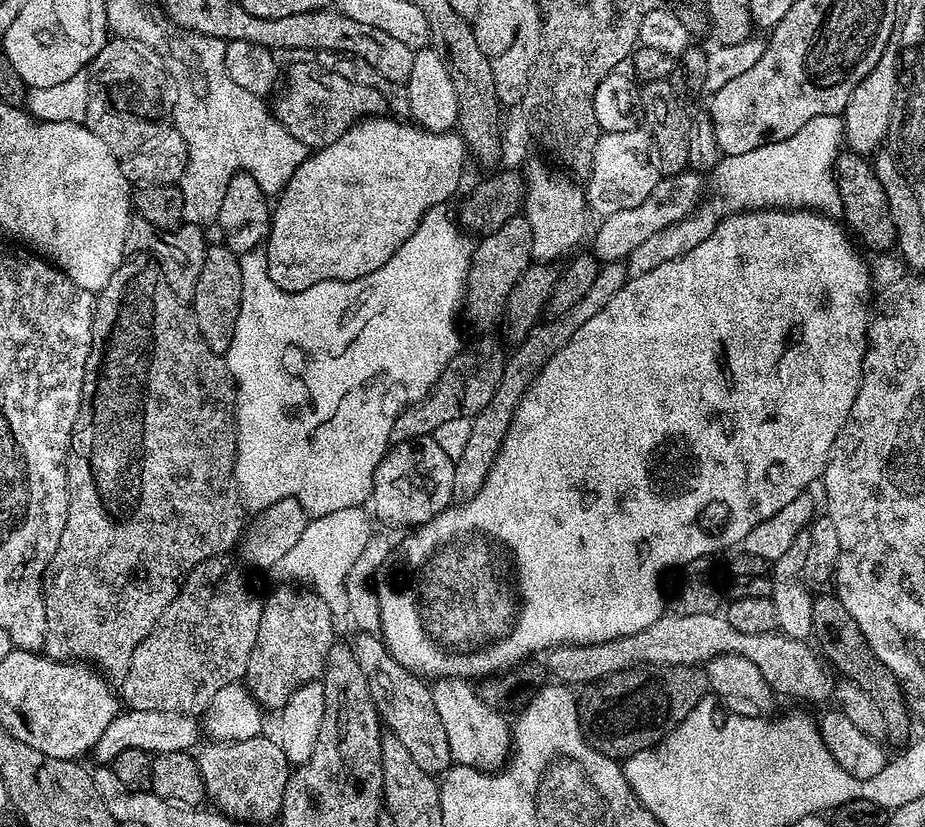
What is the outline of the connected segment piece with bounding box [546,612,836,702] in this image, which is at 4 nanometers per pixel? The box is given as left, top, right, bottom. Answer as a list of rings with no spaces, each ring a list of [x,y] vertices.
[[[667,613],[637,634],[624,635],[604,643],[561,645],[551,649],[546,663],[549,673],[568,686],[588,686],[616,672],[645,664],[693,666],[707,663],[716,656],[740,655],[754,662],[767,678],[773,693],[800,698],[808,702],[824,702],[835,693],[835,683],[828,676],[825,663],[807,641],[792,639],[775,630],[748,634],[733,628],[719,613],[678,615]]]

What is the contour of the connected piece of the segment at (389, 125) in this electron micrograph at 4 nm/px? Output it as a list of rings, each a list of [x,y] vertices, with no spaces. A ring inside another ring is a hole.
[[[384,114],[365,118],[360,123],[353,124],[348,128],[346,134],[342,134],[342,138],[338,138],[338,142],[330,142],[330,146],[315,149],[304,159],[302,166],[298,166],[298,170],[294,170],[290,182],[286,182],[286,186],[278,194],[277,200],[280,201],[277,204],[275,201],[274,207],[271,209],[272,226],[268,230],[266,251],[270,278],[274,286],[278,286],[284,292],[301,292],[318,282],[327,280],[357,280],[370,274],[372,269],[378,266],[386,266],[386,262],[390,262],[394,250],[398,250],[398,246],[402,246],[406,242],[406,238],[410,238],[414,234],[414,230],[418,230],[422,218],[428,211],[449,203],[447,200],[455,194],[456,187],[460,184],[460,175],[464,172],[464,156],[466,157],[464,137],[455,131],[425,132],[415,123],[405,122],[400,118],[389,118]]]

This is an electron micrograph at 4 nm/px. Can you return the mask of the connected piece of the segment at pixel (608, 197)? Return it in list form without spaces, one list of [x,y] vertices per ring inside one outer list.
[[[637,126],[621,132],[605,132],[598,138],[598,146],[594,146],[594,162],[592,173],[586,181],[586,199],[589,209],[597,212],[597,217],[603,218],[610,214],[618,214],[618,210],[630,210],[630,206],[638,206],[640,202],[646,202],[662,179],[660,164],[656,160],[656,147],[652,141],[652,135],[643,127]]]

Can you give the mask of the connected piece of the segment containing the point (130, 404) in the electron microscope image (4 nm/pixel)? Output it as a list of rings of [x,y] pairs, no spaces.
[[[125,262],[120,265],[106,282],[106,286],[96,296],[96,313],[92,319],[92,349],[86,362],[84,381],[82,382],[82,394],[80,395],[80,409],[76,419],[76,427],[72,430],[72,444],[68,448],[68,513],[66,514],[66,526],[62,530],[62,538],[58,542],[58,550],[54,558],[48,563],[48,571],[44,573],[44,605],[46,606],[46,638],[42,649],[43,655],[49,656],[51,660],[63,660],[65,662],[87,662],[95,666],[109,681],[123,682],[130,670],[130,658],[134,658],[134,650],[150,634],[152,627],[160,620],[160,616],[174,602],[174,598],[180,592],[180,585],[191,568],[196,564],[209,560],[212,556],[223,556],[231,553],[239,545],[242,533],[246,528],[246,509],[240,503],[240,494],[236,491],[236,397],[234,395],[234,381],[228,374],[228,365],[221,353],[210,350],[198,330],[198,322],[194,318],[191,307],[181,297],[176,295],[172,288],[169,277],[155,263],[131,264]]]

